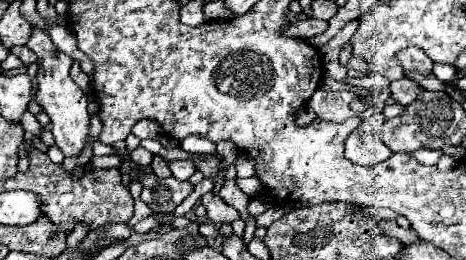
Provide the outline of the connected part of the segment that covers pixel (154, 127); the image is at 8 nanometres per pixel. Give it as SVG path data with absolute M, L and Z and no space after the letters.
M142 120L138 122L134 128L132 128L132 134L138 136L140 140L142 138L150 138L150 140L160 140L162 138L162 128L158 122L152 122L152 120Z

